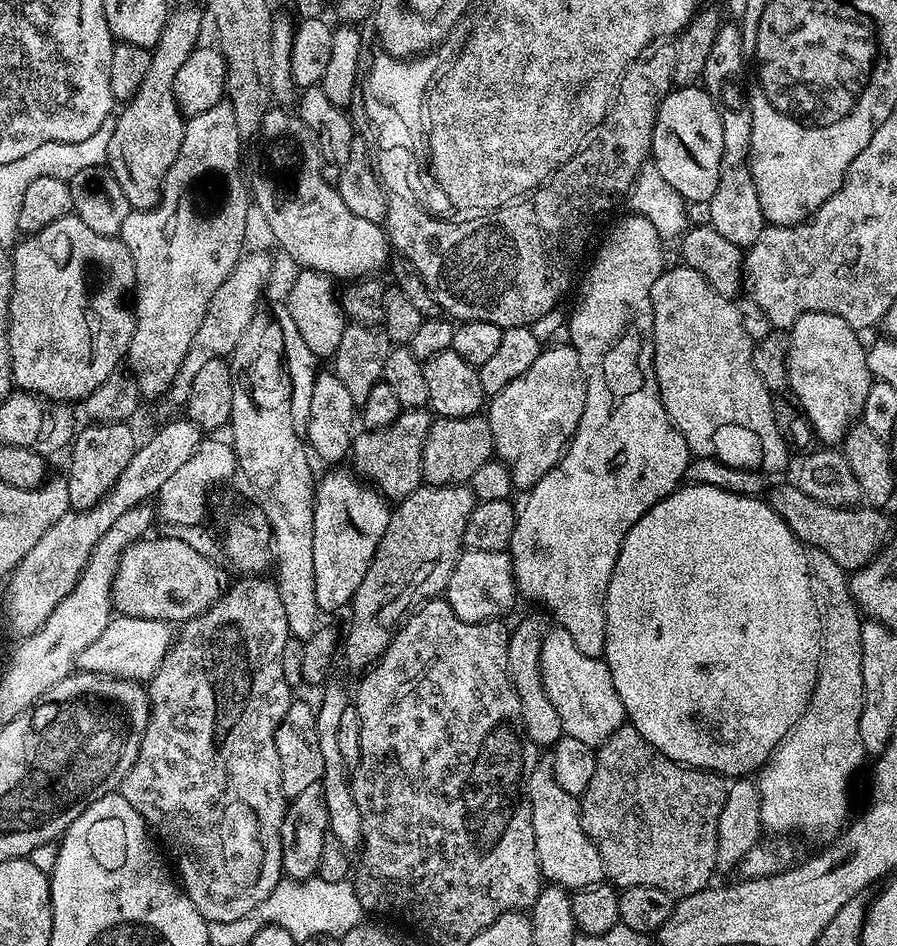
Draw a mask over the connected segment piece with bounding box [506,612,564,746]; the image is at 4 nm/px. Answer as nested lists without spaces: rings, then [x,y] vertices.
[[[536,612],[522,617],[517,622],[516,629],[514,627],[511,629],[506,650],[506,666],[510,674],[510,682],[518,694],[524,732],[537,746],[556,744],[558,738],[564,735],[562,718],[558,718],[558,710],[554,710],[554,702],[550,702],[550,694],[546,694],[546,686],[542,686],[540,643],[543,642],[544,635],[550,631],[549,621],[545,620]]]

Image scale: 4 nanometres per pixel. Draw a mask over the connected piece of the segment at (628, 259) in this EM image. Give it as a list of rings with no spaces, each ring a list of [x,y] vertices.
[[[635,214],[625,215],[625,220],[620,220],[608,232],[608,237],[600,244],[600,249],[596,252],[596,257],[592,260],[592,265],[588,268],[588,273],[584,276],[584,281],[580,284],[580,297],[576,300],[576,309],[572,312],[572,317],[566,323],[568,340],[573,350],[578,354],[580,365],[584,371],[584,383],[586,384],[586,406],[582,410],[582,418],[576,427],[576,433],[571,438],[567,448],[564,449],[564,456],[551,470],[543,476],[538,483],[527,489],[524,505],[519,505],[516,514],[516,525],[514,526],[514,538],[510,545],[510,555],[512,557],[512,577],[516,579],[516,591],[521,597],[528,600],[541,600],[546,607],[552,611],[551,619],[559,627],[574,638],[578,650],[587,656],[603,657],[606,646],[606,610],[604,609],[604,599],[610,586],[610,574],[614,574],[614,562],[618,562],[618,554],[630,526],[642,518],[642,514],[649,512],[660,500],[665,500],[671,492],[681,487],[684,480],[684,472],[688,469],[690,453],[686,446],[686,438],[670,422],[670,414],[666,414],[666,406],[662,406],[660,401],[660,391],[656,381],[656,371],[652,365],[652,355],[654,354],[654,342],[652,341],[652,327],[654,326],[654,314],[652,313],[652,287],[661,272],[664,271],[664,249],[665,245],[660,239],[658,230],[646,222],[646,218]]]

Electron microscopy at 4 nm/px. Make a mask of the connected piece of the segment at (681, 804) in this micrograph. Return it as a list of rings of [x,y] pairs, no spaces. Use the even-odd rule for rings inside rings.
[[[625,726],[596,748],[594,778],[590,778],[590,786],[579,797],[580,821],[590,842],[602,854],[605,877],[617,889],[654,886],[654,890],[679,898],[698,894],[713,883],[712,872],[717,871],[718,818],[727,797],[728,784],[719,772],[674,762],[650,746],[636,728]]]

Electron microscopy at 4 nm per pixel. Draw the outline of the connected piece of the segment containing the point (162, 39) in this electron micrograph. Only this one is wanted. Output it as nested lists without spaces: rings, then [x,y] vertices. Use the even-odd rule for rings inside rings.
[[[184,4],[181,8],[171,9],[152,52],[150,70],[146,70],[146,78],[142,78],[138,94],[134,94],[134,98],[121,107],[124,109],[120,116],[118,112],[115,117],[114,134],[110,134],[106,167],[114,174],[114,178],[118,178],[118,186],[122,186],[126,193],[126,202],[130,202],[130,206],[138,212],[155,208],[160,203],[166,174],[170,166],[174,166],[178,150],[182,150],[186,117],[174,98],[172,83],[182,62],[186,62],[186,58],[190,58],[190,54],[201,43],[200,23],[203,20],[205,23],[206,16],[201,5],[196,4]]]

